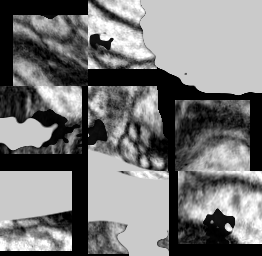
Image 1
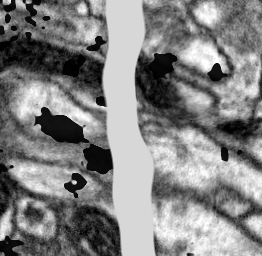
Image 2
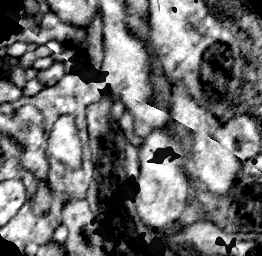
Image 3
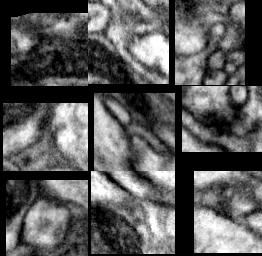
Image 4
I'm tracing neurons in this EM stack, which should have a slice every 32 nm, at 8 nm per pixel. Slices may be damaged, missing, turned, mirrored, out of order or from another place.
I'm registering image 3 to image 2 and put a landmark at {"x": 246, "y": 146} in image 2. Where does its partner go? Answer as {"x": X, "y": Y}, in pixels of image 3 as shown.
{"x": 90, "y": 29}

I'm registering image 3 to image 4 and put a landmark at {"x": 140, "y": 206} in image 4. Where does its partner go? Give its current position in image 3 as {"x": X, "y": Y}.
{"x": 176, "y": 70}

